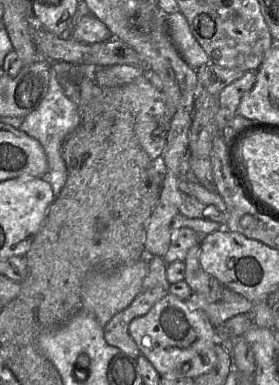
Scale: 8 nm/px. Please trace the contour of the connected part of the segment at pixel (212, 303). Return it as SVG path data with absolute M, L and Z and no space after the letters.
M213 279L212 289L208 294L192 293L186 301L191 309L206 314L211 324L217 328L238 314L250 313L254 303L231 291Z

